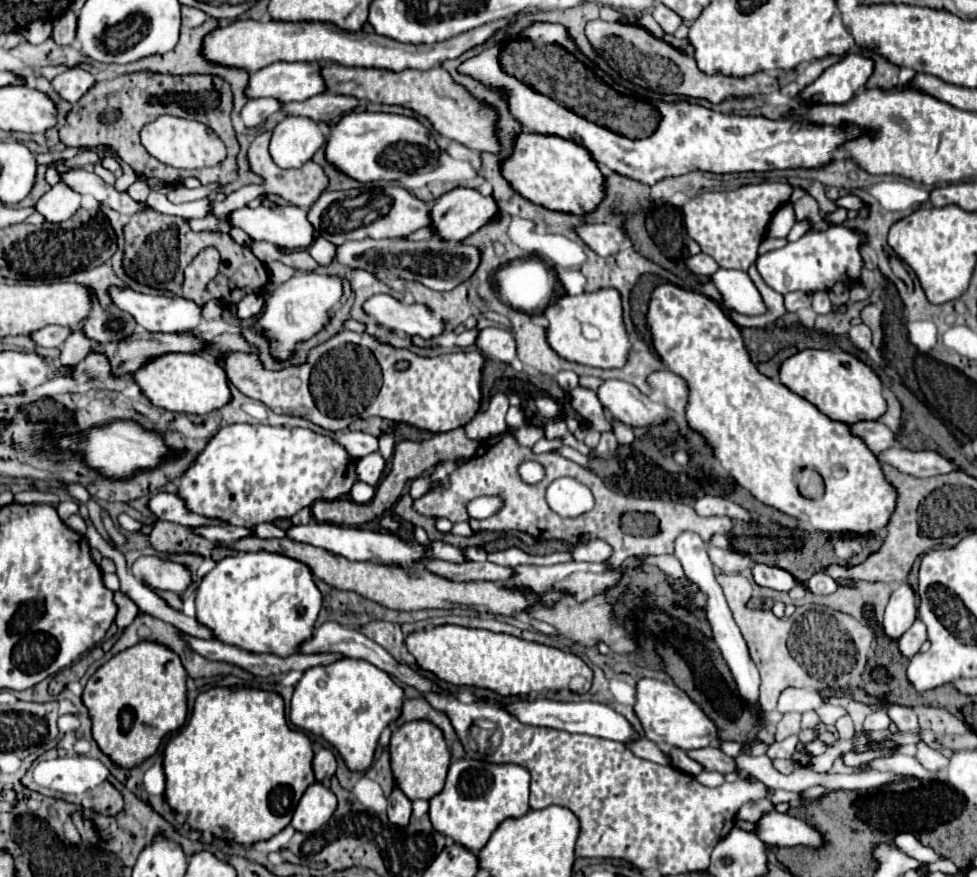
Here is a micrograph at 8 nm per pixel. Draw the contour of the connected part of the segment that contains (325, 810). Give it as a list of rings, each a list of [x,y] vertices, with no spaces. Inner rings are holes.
[[[314,783],[302,795],[292,817],[292,827],[300,833],[314,833],[328,823],[334,809],[336,809],[334,793],[322,783]]]

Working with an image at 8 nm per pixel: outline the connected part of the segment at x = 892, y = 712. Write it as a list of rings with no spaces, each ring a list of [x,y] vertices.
[[[890,705],[888,707],[888,715],[890,715],[892,723],[898,727],[898,731],[904,731],[904,733],[918,733],[920,731],[918,717],[916,717],[916,713],[914,713],[912,707]]]

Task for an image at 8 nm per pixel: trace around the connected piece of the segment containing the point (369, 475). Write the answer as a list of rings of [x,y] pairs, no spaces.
[[[376,451],[376,453],[370,453],[366,457],[360,457],[356,461],[356,475],[362,483],[368,483],[368,485],[376,485],[382,477],[382,471],[384,471],[384,465],[386,461],[382,459],[382,455]]]

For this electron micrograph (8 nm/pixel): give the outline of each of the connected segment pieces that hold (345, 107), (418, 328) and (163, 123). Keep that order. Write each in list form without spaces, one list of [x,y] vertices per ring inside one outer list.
[[[320,93],[306,101],[290,101],[282,103],[282,111],[286,115],[304,115],[314,121],[334,123],[342,115],[356,109],[358,99],[346,97],[346,95],[332,95],[332,93]]]
[[[374,295],[370,297],[366,303],[364,303],[364,309],[370,317],[376,317],[380,325],[392,329],[392,331],[404,331],[408,337],[412,335],[420,335],[424,339],[430,339],[430,337],[438,337],[442,331],[444,331],[444,321],[440,319],[434,319],[432,317],[432,311],[426,307],[426,305],[418,305],[418,303],[402,303],[390,295]]]
[[[162,115],[142,129],[142,145],[146,145],[152,157],[178,169],[213,167],[222,163],[227,155],[225,145],[210,127],[198,121],[170,117],[170,115]]]

